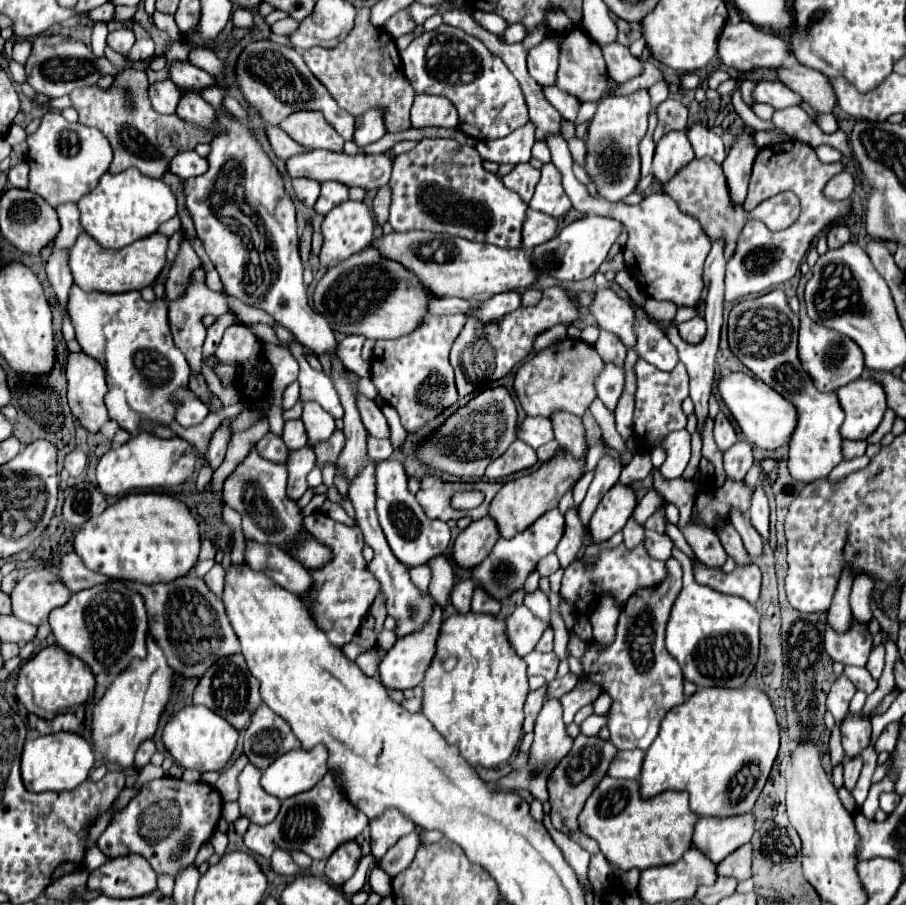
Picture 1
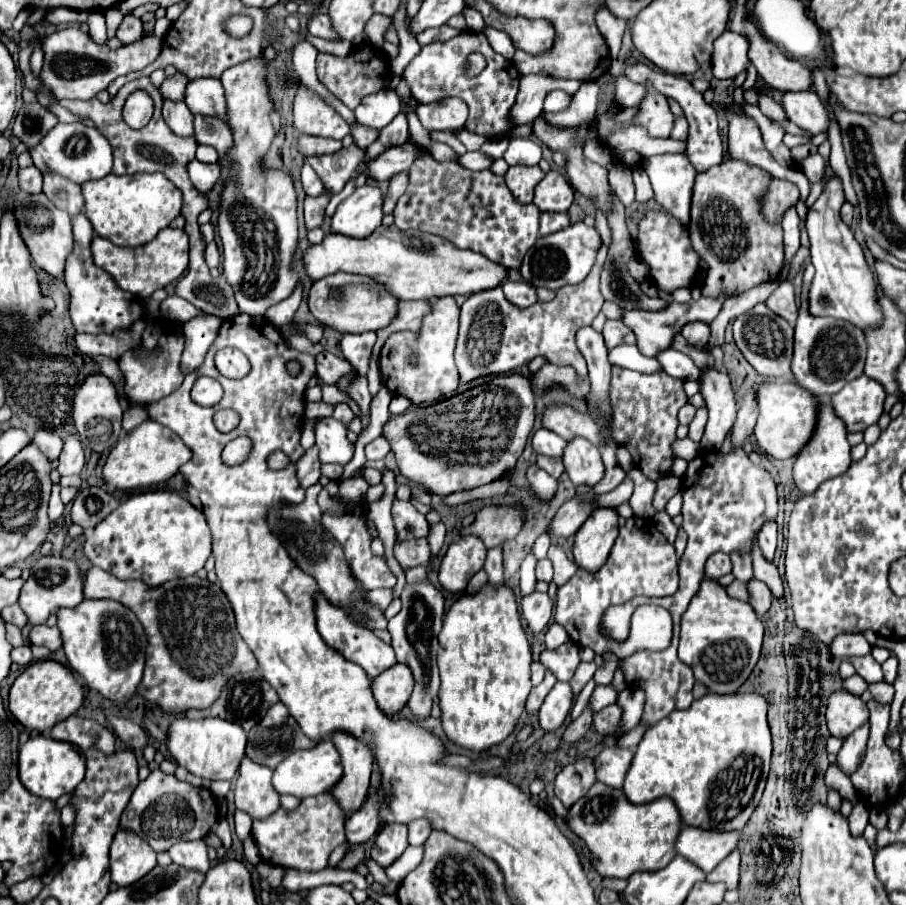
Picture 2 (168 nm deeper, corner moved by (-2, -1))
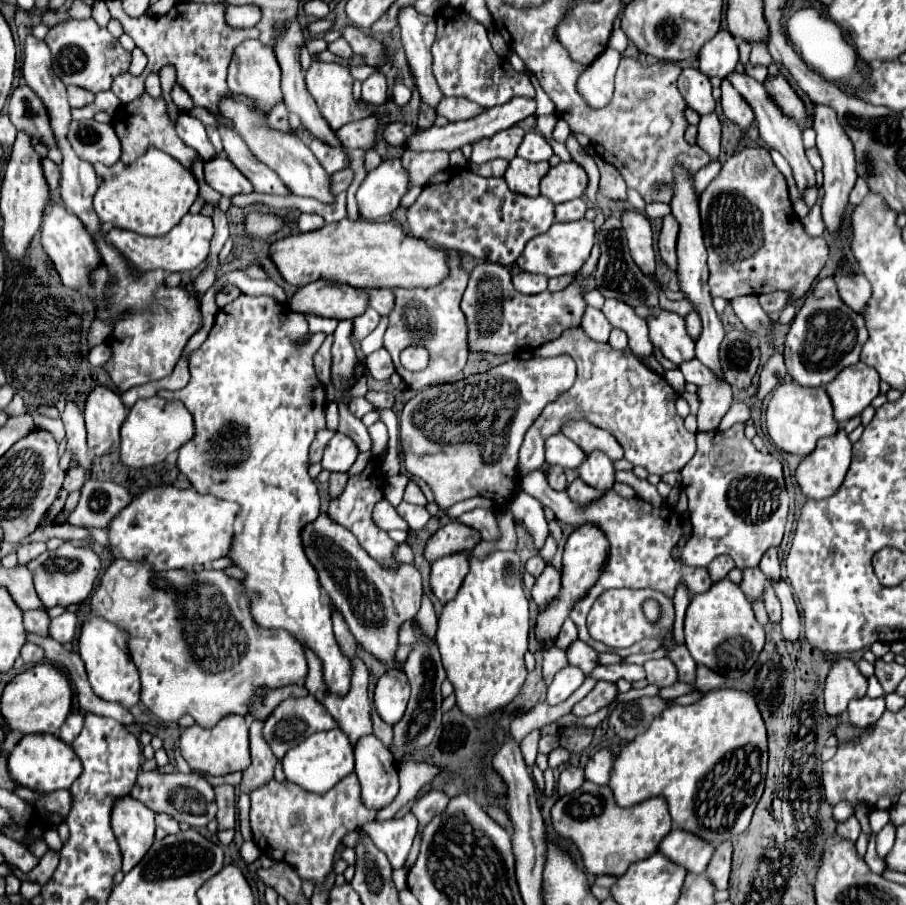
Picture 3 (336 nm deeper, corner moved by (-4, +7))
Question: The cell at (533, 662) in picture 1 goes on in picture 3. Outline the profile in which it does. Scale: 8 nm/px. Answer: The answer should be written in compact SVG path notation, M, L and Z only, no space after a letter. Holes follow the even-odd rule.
M584 641L572 643L572 647L568 647L566 651L568 651L570 665L580 667L584 673L590 673L592 669L598 667L598 653L590 645L586 645Z

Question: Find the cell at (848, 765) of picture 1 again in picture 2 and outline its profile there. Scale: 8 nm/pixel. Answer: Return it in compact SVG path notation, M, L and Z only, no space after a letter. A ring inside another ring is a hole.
M868 725L862 727L862 731L854 731L850 739L844 739L844 745L836 757L838 767L844 775L850 777L862 763L864 753L866 753L866 739L868 739Z

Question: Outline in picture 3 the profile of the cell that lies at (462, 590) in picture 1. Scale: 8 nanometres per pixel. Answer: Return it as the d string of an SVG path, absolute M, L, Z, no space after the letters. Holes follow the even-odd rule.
M570 355L532 357L528 361L512 359L456 383L432 385L404 405L400 445L406 471L428 483L434 501L442 509L470 497L490 499L500 509L496 515L500 537L496 541L482 539L472 549L480 559L496 549L516 549L516 527L512 525L514 517L508 511L508 503L520 485L518 451L522 439L540 417L540 411L568 391L574 379L576 363Z

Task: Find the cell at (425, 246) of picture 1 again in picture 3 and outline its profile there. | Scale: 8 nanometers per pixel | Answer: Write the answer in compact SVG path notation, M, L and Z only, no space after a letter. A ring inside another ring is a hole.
M348 221L324 225L316 231L288 235L270 243L270 259L282 279L294 287L304 287L324 279L350 287L434 287L448 277L446 253L424 239L406 237L402 227L390 223Z

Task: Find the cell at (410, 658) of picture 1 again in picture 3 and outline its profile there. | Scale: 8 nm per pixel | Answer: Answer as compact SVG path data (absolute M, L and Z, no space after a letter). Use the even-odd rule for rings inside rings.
M386 671L378 679L376 691L374 691L374 709L382 717L384 723L396 725L408 703L410 691L408 691L408 679L404 679L402 671Z

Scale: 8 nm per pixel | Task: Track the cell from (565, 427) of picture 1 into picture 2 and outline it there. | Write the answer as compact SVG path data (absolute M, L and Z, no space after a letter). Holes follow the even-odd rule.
M582 437L570 439L564 449L562 461L564 461L564 469L574 485L580 485L580 483L594 485L604 475L604 465L602 465L600 453L588 439L582 439Z

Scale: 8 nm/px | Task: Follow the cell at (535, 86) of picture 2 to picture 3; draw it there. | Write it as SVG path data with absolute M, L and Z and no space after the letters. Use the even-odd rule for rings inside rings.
M512 99L512 103L506 103L504 107L492 107L492 109L486 109L484 113L480 113L478 117L474 119L468 119L468 121L458 121L458 123L448 123L446 127L430 127L430 129L422 129L418 133L414 133L410 139L408 139L408 145L406 149L416 149L416 151L436 151L436 149L444 149L444 151L454 151L454 149L460 149L462 145L466 143L476 143L484 137L490 137L494 135L496 131L500 129L508 129L512 127L514 123L530 117L536 113L536 101L534 99Z

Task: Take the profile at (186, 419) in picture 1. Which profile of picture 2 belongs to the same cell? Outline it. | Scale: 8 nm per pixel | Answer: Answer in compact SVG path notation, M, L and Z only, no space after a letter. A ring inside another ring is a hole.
M164 331L158 345L162 347L162 355L158 355L158 359L134 359L134 355L130 355L130 353L126 353L118 359L118 365L126 377L126 395L132 401L156 403L156 401L164 399L166 395L174 393L184 381L184 375L180 371L180 355L184 349L184 337L176 337L170 331Z

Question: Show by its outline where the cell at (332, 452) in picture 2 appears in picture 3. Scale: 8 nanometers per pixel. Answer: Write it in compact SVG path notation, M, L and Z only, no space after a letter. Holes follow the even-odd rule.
M336 433L328 447L324 449L324 457L322 457L322 467L330 473L346 473L352 463L356 461L358 449L350 439L344 439L344 435Z

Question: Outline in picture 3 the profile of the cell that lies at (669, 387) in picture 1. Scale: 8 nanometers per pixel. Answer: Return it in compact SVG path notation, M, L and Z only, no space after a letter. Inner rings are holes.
M570 327L558 339L534 351L538 357L556 357L562 353L572 355L578 365L576 383L556 403L550 403L528 429L520 449L520 475L528 475L542 465L544 441L560 433L570 417L574 421L586 419L594 427L612 433L624 447L626 459L632 465L646 467L648 473L664 475L668 471L680 471L692 459L696 453L696 435L686 431L684 419L676 413L678 393L662 375L640 363L632 351L614 349L610 343L590 339L582 327Z

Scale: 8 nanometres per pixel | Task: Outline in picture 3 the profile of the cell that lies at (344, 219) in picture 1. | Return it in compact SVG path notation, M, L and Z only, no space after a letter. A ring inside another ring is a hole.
M386 159L362 181L356 199L360 217L380 219L400 207L402 197L408 193L410 175L400 159Z

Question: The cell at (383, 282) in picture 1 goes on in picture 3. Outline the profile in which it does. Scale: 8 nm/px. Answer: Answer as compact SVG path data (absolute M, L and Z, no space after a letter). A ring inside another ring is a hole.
M316 281L300 287L288 301L288 307L290 311L302 315L318 315L342 321L362 315L368 307L368 297L362 289Z

